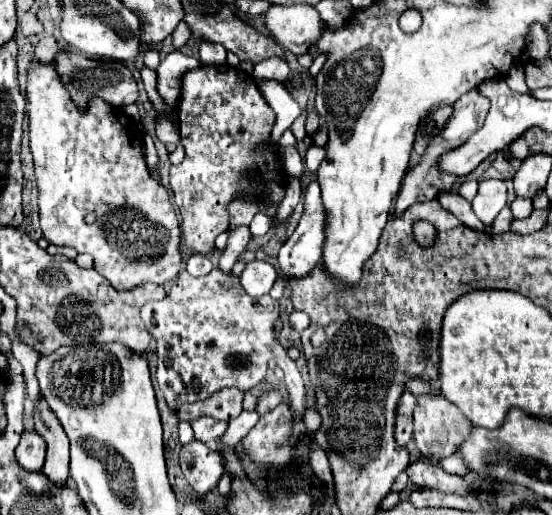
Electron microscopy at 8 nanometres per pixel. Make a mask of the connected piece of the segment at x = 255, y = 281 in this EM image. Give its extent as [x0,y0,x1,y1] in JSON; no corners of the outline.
[240,260,276,296]

